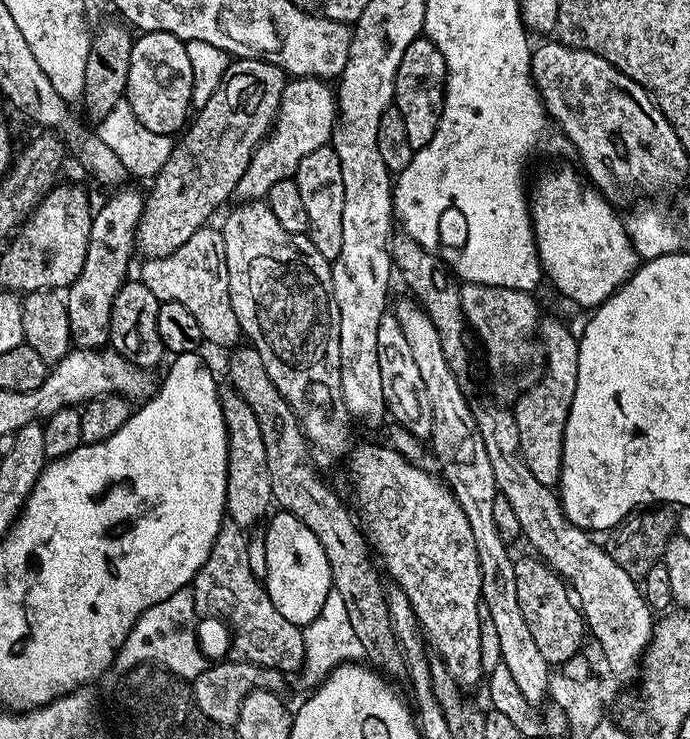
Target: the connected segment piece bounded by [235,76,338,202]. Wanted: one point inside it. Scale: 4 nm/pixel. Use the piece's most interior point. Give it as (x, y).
(306, 119)

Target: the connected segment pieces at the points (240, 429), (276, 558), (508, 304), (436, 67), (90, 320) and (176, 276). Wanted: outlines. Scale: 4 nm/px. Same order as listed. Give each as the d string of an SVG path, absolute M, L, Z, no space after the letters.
M226 390L220 395L223 420L227 426L227 506L229 521L242 530L263 521L269 515L268 507L273 507L270 470L266 470L266 442L262 442L262 430L258 430L258 420L245 400L235 392Z
M269 519L268 534L266 534L268 548L268 574L266 587L268 597L274 602L278 614L286 618L286 622L306 626L318 618L322 606L326 602L328 593L333 591L332 575L330 574L330 562L326 562L326 554L320 550L316 552L316 560L304 568L300 560L287 560L284 557L284 528L278 521Z
M464 284L460 288L460 309L464 312L467 327L476 331L480 344L484 347L484 360L488 363L488 372L496 383L496 388L508 399L515 401L521 392L534 387L544 376L546 361L544 349L538 339L542 323L540 308L536 305L537 297L530 292L519 292L502 286L482 286L481 284Z
M427 38L410 42L410 46L406 46L406 54L402 54L402 63L398 65L394 107L406 122L406 139L410 141L413 150L426 146L430 138L434 138L442 118L444 87L447 84L448 71L442 50L438 50L438 46L434 46L434 42Z
M121 187L100 209L95 209L86 250L86 262L76 281L66 290L70 334L77 348L103 349L109 343L110 310L114 310L114 294L129 279L128 263L137 247L136 231L142 218L145 193L136 188Z
M205 226L198 229L194 238L182 242L182 246L178 246L178 250L174 250L174 254L151 257L141 266L138 279L149 287L150 291L160 301L182 302L182 306L186 306L186 310L190 310L190 314L194 314L198 326L202 326L205 341L209 345L221 344L224 350L228 350L241 343L242 333L238 318L234 314L234 306L230 306L230 282L228 281L226 262L224 261L224 233L219 227L212 227Z

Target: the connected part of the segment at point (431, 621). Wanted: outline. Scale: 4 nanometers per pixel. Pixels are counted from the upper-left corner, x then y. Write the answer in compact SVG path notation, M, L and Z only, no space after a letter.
M364 444L361 448L353 447L348 462L348 472L352 475L352 496L356 499L355 511L359 523L366 529L375 555L378 560L380 555L385 570L392 575L391 583L401 588L406 598L410 598L410 606L414 606L414 614L431 651L443 662L461 689L469 690L479 682L480 676L482 680L484 669L480 629L482 579L474 535L462 506L439 475L431 476L426 469L419 468L419 463L407 460L391 446L375 448L372 444Z

